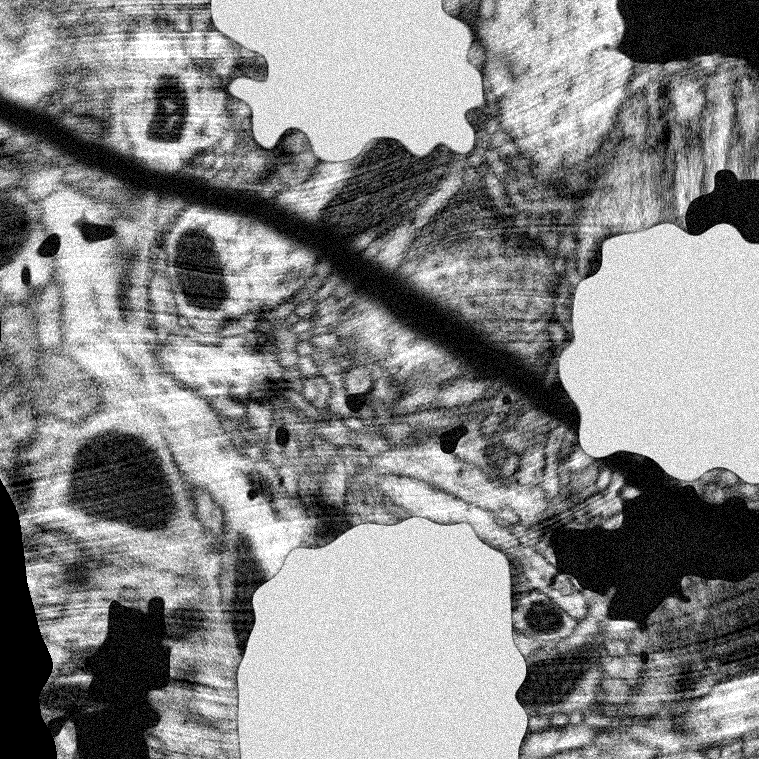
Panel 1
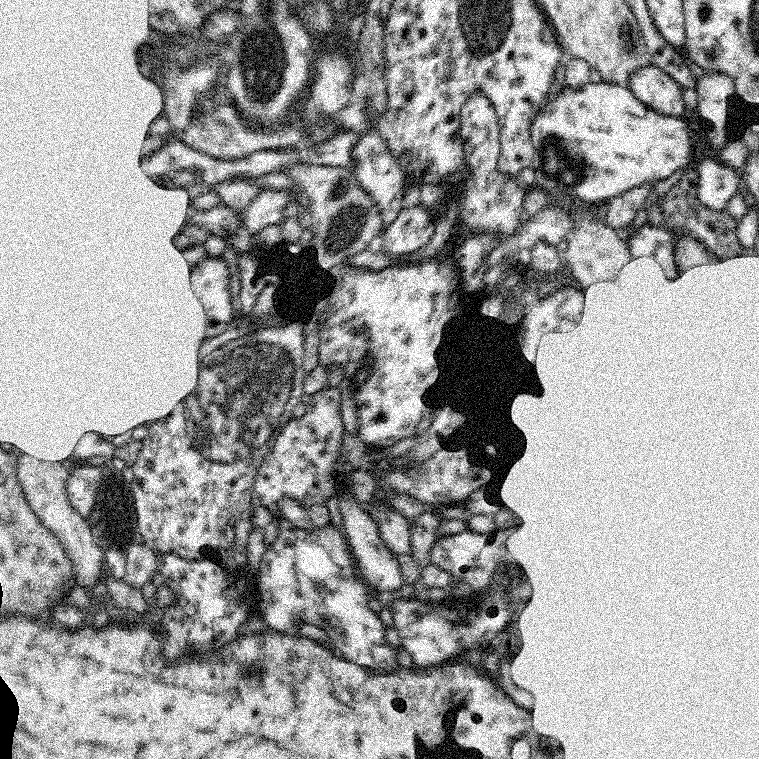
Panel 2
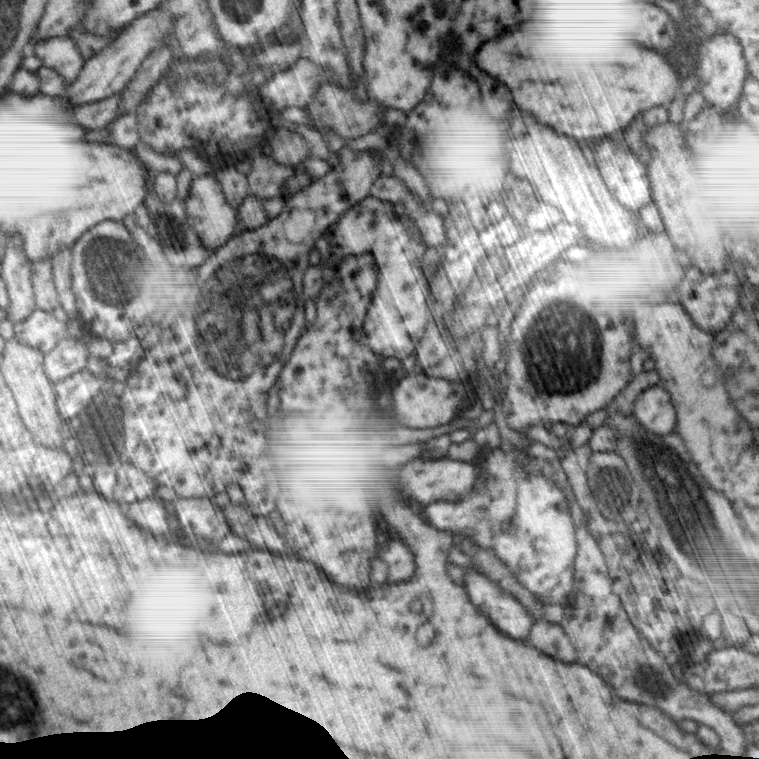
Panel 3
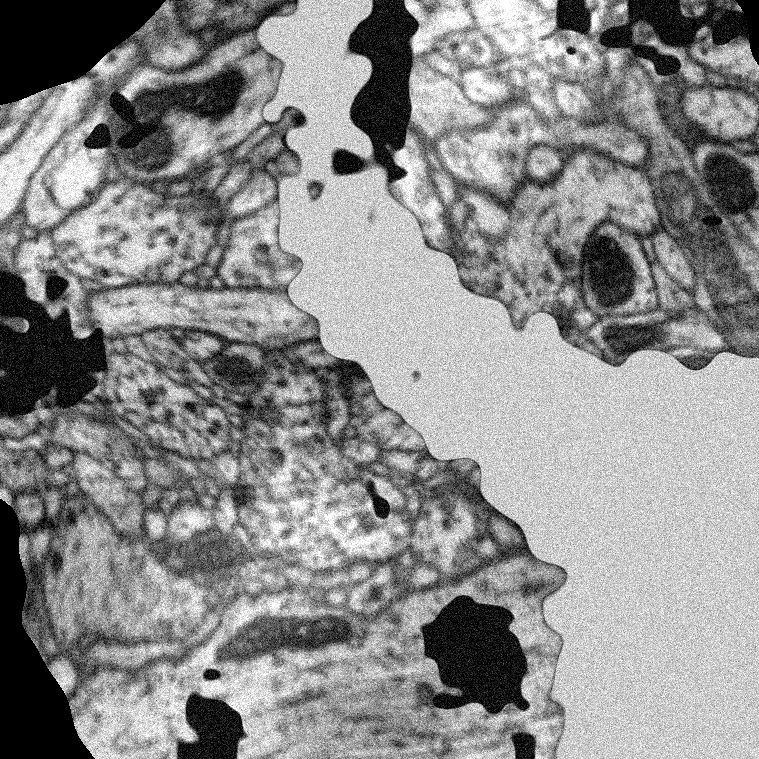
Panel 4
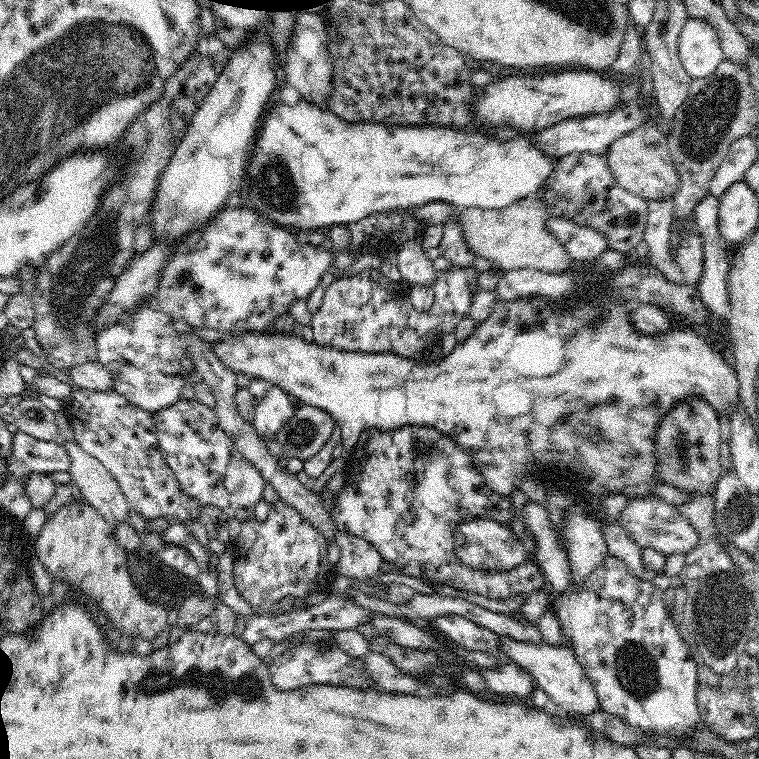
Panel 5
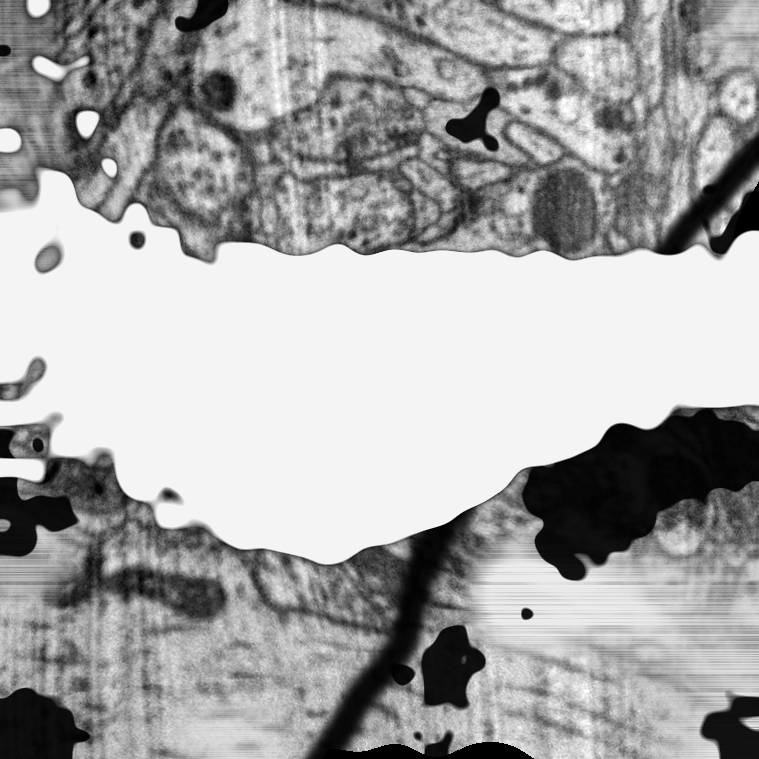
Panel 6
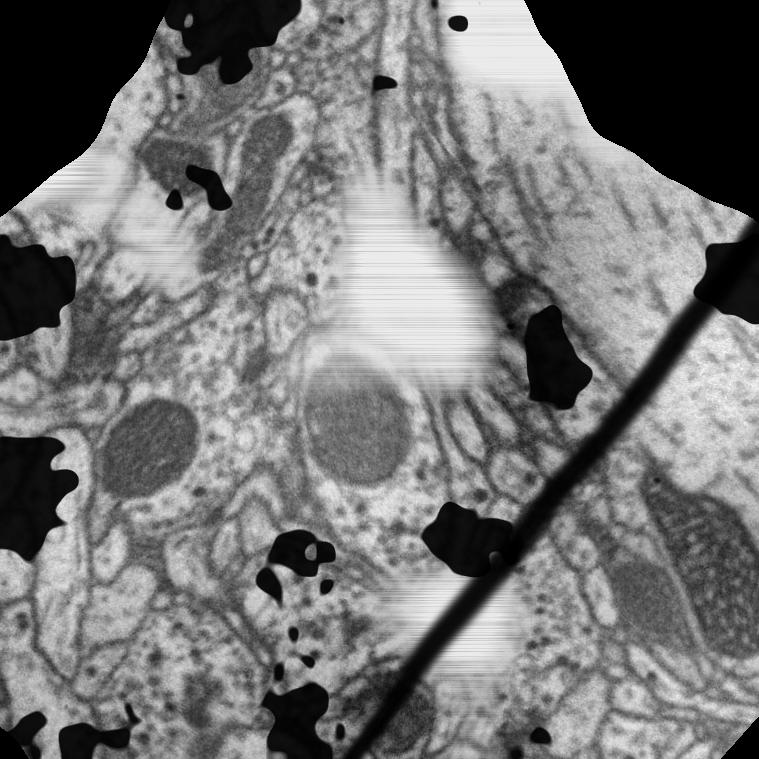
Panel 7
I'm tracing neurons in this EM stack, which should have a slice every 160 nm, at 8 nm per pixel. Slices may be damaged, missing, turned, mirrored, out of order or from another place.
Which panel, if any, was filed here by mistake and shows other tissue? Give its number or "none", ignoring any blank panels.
1

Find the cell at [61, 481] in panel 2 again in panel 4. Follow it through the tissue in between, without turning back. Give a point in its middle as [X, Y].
[100, 484]

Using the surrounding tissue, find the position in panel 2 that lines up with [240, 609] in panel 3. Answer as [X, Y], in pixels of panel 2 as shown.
[259, 681]

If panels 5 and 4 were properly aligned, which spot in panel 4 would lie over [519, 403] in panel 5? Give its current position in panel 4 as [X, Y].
[511, 275]

